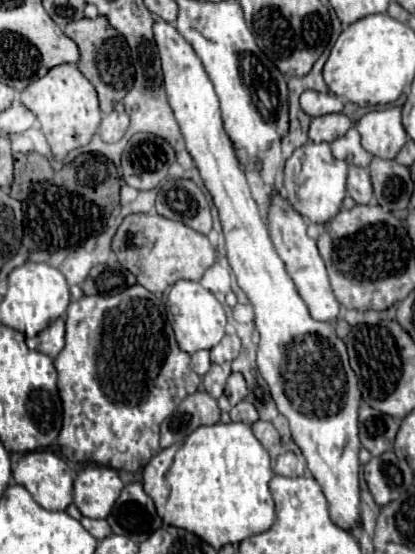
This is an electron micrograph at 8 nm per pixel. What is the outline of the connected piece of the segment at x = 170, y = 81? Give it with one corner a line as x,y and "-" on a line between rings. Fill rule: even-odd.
157,19
153,33
163,65
163,87
169,105
179,123
187,151
219,211
229,265
255,311
255,325
261,337
257,349
259,373
267,381
279,413
287,417
293,441
299,445
309,471
321,485
335,523
351,529
361,521
357,459
361,449
357,435
361,391
357,387
357,375
349,367
345,343
337,337
333,323
315,321
309,315
305,301
287,275
249,191
235,145
223,127
219,99
201,59
171,23

